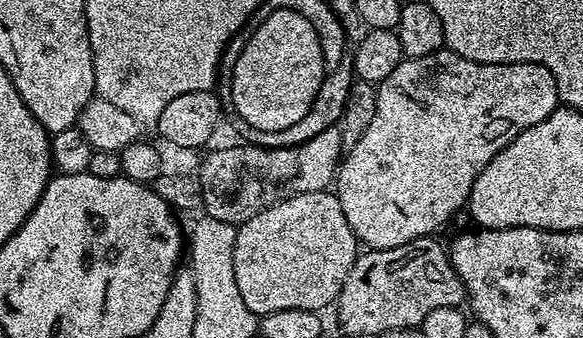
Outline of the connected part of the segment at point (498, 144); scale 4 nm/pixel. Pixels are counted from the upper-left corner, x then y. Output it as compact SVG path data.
M446 49L429 57L404 57L377 90L377 113L369 129L344 154L333 184L349 229L360 244L376 251L434 236L438 227L464 210L481 169L526 127L545 121L561 103L557 81L545 65L478 63Z

